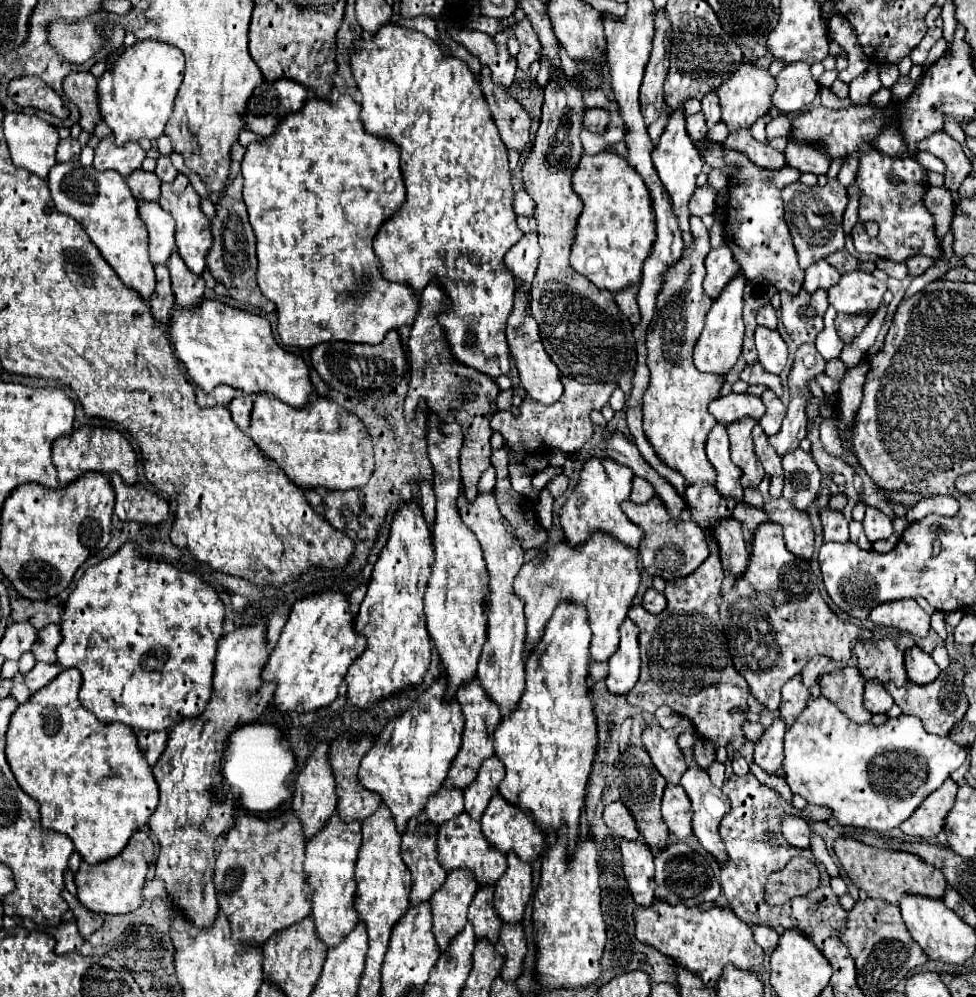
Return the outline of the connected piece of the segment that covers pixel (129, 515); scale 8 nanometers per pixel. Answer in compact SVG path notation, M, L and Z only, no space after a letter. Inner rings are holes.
M111 473L109 481L115 489L115 515L119 519L147 525L155 525L167 519L167 501L157 497L153 491L147 491L139 485L127 485L117 473Z

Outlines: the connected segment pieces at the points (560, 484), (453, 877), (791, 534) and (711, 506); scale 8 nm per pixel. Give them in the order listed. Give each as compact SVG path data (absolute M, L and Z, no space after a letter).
M561 473L561 475L557 475L555 479L551 479L551 481L547 483L547 489L551 491L553 497L559 497L559 495L563 495L563 493L567 491L567 485L569 485L569 479Z
M449 871L441 889L431 897L433 909L433 933L441 951L449 941L465 927L469 903L479 889L479 883L471 871Z
M767 497L765 511L773 523L783 527L787 549L791 549L791 553L795 553L803 559L811 559L815 533L813 533L809 513L799 511L797 507L793 507L793 503L789 503L783 497L779 497L779 499Z
M693 483L685 491L685 499L691 507L691 517L707 535L707 527L715 523L715 519L729 517L737 505L735 499L725 499L713 483Z

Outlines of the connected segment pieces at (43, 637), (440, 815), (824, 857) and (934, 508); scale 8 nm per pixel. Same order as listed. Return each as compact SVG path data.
M47 625L47 627L43 627L43 629L37 631L37 641L33 643L31 651L33 651L33 655L35 655L37 661L57 663L55 649L57 649L59 643L61 643L59 625Z
M441 787L433 793L425 805L427 817L441 825L463 811L463 791L459 787Z
M813 833L813 855L815 855L815 859L817 861L821 861L825 867L827 867L827 871L829 871L829 875L831 877L837 877L839 875L839 868L835 865L835 861L829 857L829 853L827 853L827 847L825 847L825 841L817 835L817 833Z
M949 495L927 497L927 499L921 499L919 505L911 507L905 517L907 517L909 523L913 523L913 521L919 521L919 519L931 515L931 513L937 513L937 515L955 515L957 507L959 507L959 503Z

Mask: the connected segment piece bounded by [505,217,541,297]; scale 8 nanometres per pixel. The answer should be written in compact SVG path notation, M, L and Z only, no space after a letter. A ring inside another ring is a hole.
M517 217L519 227L523 227L525 237L507 251L505 265L511 271L513 279L521 281L521 293L527 297L531 289L531 279L535 277L537 259L541 255L541 247L537 243L537 223L527 217Z

